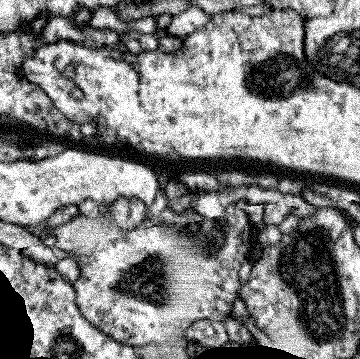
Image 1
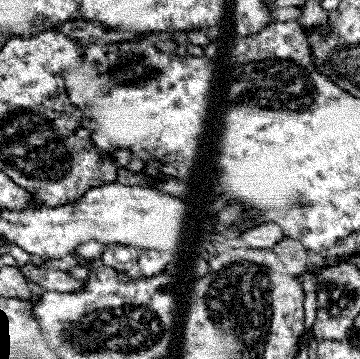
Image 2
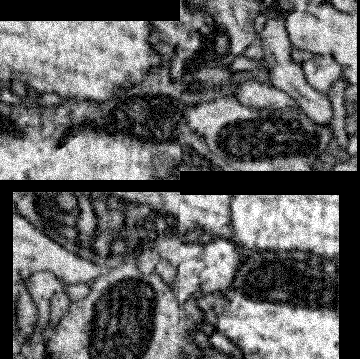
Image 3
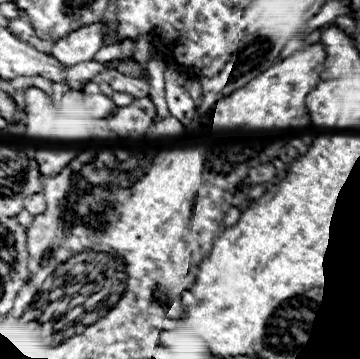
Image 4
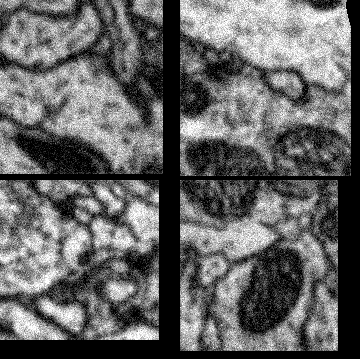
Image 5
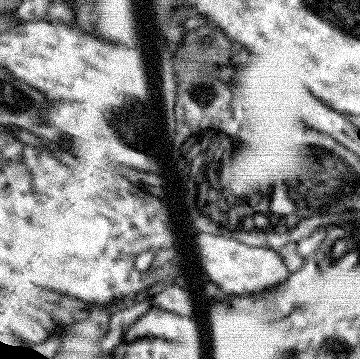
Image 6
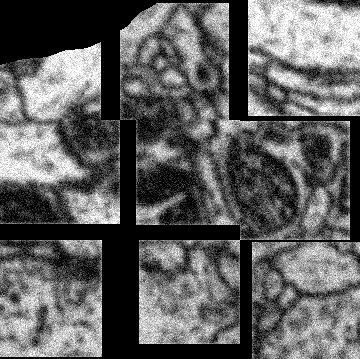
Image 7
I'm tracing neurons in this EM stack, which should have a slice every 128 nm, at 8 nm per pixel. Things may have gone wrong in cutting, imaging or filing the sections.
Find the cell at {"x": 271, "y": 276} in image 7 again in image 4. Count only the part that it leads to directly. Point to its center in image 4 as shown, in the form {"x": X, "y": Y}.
{"x": 40, "y": 115}

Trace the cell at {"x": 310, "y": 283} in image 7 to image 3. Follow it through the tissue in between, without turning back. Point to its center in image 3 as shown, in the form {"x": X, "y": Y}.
{"x": 19, "y": 248}

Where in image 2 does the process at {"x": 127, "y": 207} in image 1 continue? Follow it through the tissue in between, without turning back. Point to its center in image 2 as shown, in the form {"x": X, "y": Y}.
{"x": 153, "y": 261}

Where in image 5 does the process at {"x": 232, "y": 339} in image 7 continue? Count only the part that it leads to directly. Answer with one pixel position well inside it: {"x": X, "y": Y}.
{"x": 116, "y": 291}

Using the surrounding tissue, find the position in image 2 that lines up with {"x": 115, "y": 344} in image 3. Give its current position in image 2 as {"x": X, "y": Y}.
{"x": 243, "y": 323}

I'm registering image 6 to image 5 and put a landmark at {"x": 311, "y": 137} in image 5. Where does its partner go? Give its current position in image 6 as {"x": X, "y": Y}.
{"x": 319, "y": 150}

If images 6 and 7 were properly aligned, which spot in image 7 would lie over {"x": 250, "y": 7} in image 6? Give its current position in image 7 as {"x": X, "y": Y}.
{"x": 186, "y": 31}

